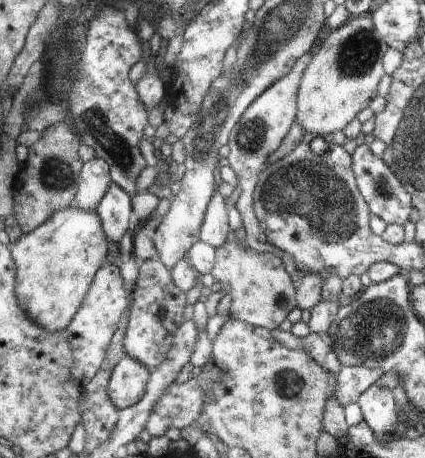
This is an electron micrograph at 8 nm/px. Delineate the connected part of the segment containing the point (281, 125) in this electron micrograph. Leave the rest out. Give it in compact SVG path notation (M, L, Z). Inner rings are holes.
M312 53L302 55L294 63L292 71L284 79L280 79L278 83L274 83L272 87L268 87L260 97L254 99L254 103L244 111L240 123L236 123L240 131L236 131L236 133L230 135L230 139L228 139L230 153L224 159L224 163L228 167L232 167L232 171L236 173L238 187L242 189L242 195L240 195L240 199L238 199L238 203L234 207L238 209L238 213L242 217L242 225L244 225L244 233L246 233L244 241L248 243L248 247L256 247L256 251L260 251L260 253L280 255L280 259L284 259L284 267L288 267L288 275L292 275L292 283L296 283L296 289L300 285L300 273L298 273L298 269L296 269L296 265L294 265L294 261L292 261L292 257L288 253L284 253L282 249L278 249L278 247L270 245L268 241L264 241L264 231L260 229L260 223L258 223L256 213L254 213L254 207L252 207L252 195L254 195L254 189L256 189L260 171L268 165L270 155L280 147L284 135L288 133L290 125L296 119L296 93L298 93L298 85L300 85L302 71L310 63L310 59L312 59Z

